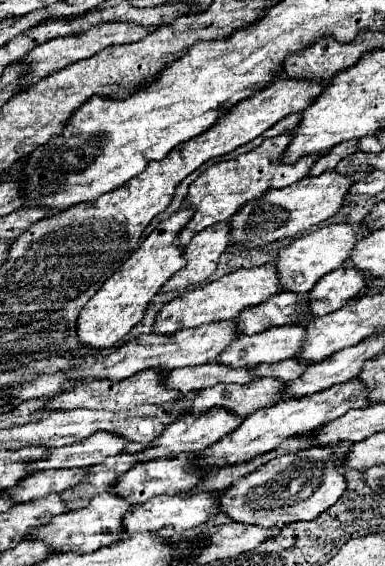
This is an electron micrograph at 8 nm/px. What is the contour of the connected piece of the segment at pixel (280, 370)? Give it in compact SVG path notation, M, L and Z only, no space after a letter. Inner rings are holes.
M293 358L293 360L281 360L279 364L259 364L259 366L255 366L255 372L259 372L259 378L271 376L271 378L279 378L283 382L291 382L291 380L299 378L307 366L311 366L311 364L301 364Z

